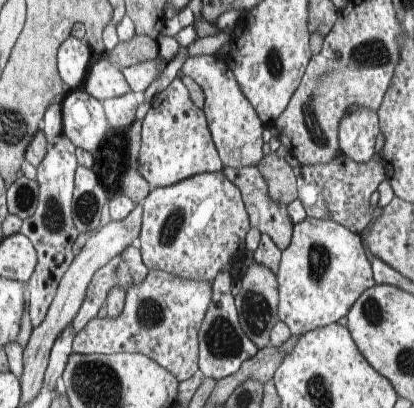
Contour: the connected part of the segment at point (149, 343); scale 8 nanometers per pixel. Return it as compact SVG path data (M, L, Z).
M151 269L142 283L126 291L123 311L115 319L95 317L75 334L72 353L140 353L168 368L179 383L187 381L200 369L200 329L211 302L209 281L181 279Z

